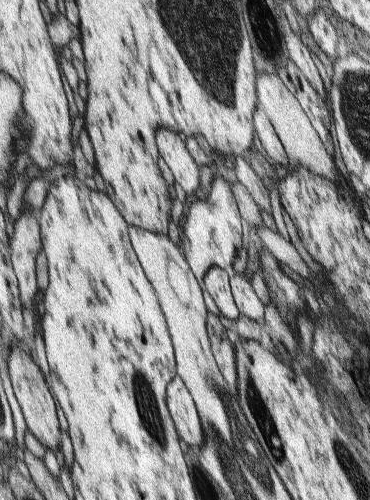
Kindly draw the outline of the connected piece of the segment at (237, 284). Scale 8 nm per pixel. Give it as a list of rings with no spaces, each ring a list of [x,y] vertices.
[[[229,274],[229,288],[239,315],[247,320],[263,323],[263,305],[258,300],[256,294],[243,274]]]

